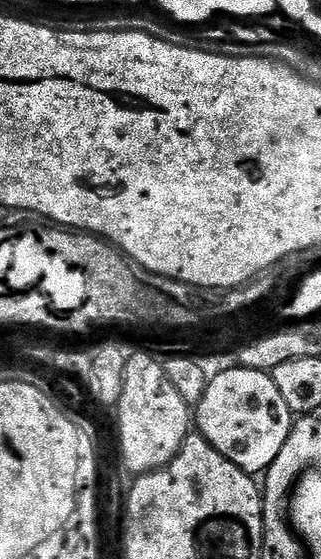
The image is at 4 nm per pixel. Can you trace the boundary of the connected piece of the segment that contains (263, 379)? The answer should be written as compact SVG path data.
M238 366L213 375L207 383L205 396L195 408L195 427L222 456L228 457L238 468L252 477L264 474L276 460L282 445L288 440L295 416L278 392L276 382L268 372Z

